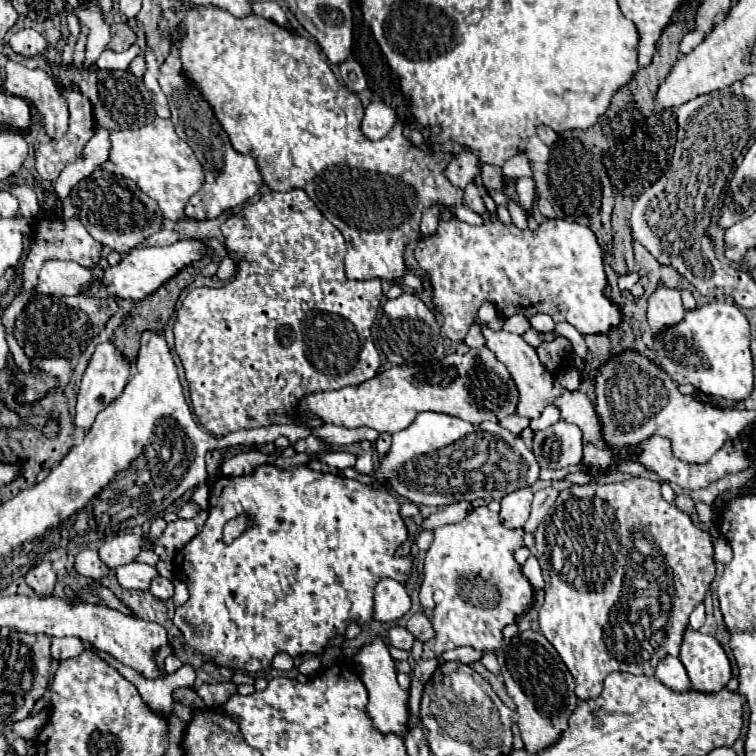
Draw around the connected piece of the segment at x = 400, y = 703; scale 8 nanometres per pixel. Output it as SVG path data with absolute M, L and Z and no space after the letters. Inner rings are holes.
M376 637L370 645L364 645L358 651L358 655L352 657L352 661L356 663L360 671L360 679L364 681L368 689L366 709L368 709L374 729L378 729L380 733L396 733L404 737L408 733L408 691L404 691L396 681L394 659L390 657L386 643L380 637Z

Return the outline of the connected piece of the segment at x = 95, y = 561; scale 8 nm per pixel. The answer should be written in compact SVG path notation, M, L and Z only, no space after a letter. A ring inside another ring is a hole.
M84 549L76 555L76 571L80 575L92 577L96 581L110 575L108 565L104 565L104 561L100 561L100 557L98 557L98 551L92 551L92 549Z

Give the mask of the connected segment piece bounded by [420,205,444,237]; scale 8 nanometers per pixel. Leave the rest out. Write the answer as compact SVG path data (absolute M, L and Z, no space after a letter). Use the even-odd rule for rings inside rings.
M440 205L426 209L426 213L424 213L424 217L422 217L422 227L420 227L420 231L422 231L424 237L426 237L426 235L432 235L432 231L436 231L436 227L438 227L438 215L440 215L442 211L444 211L444 207L440 207Z

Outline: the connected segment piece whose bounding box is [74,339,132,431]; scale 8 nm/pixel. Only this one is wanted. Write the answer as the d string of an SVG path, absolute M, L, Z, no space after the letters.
M112 339L96 345L96 349L94 349L94 353L86 365L86 371L82 375L82 383L80 383L80 391L78 391L78 403L76 403L76 415L74 415L74 423L78 427L88 431L92 421L100 413L100 409L108 407L122 393L122 389L130 377L130 367L132 367L130 359L126 359L118 351L118 347L114 345Z

